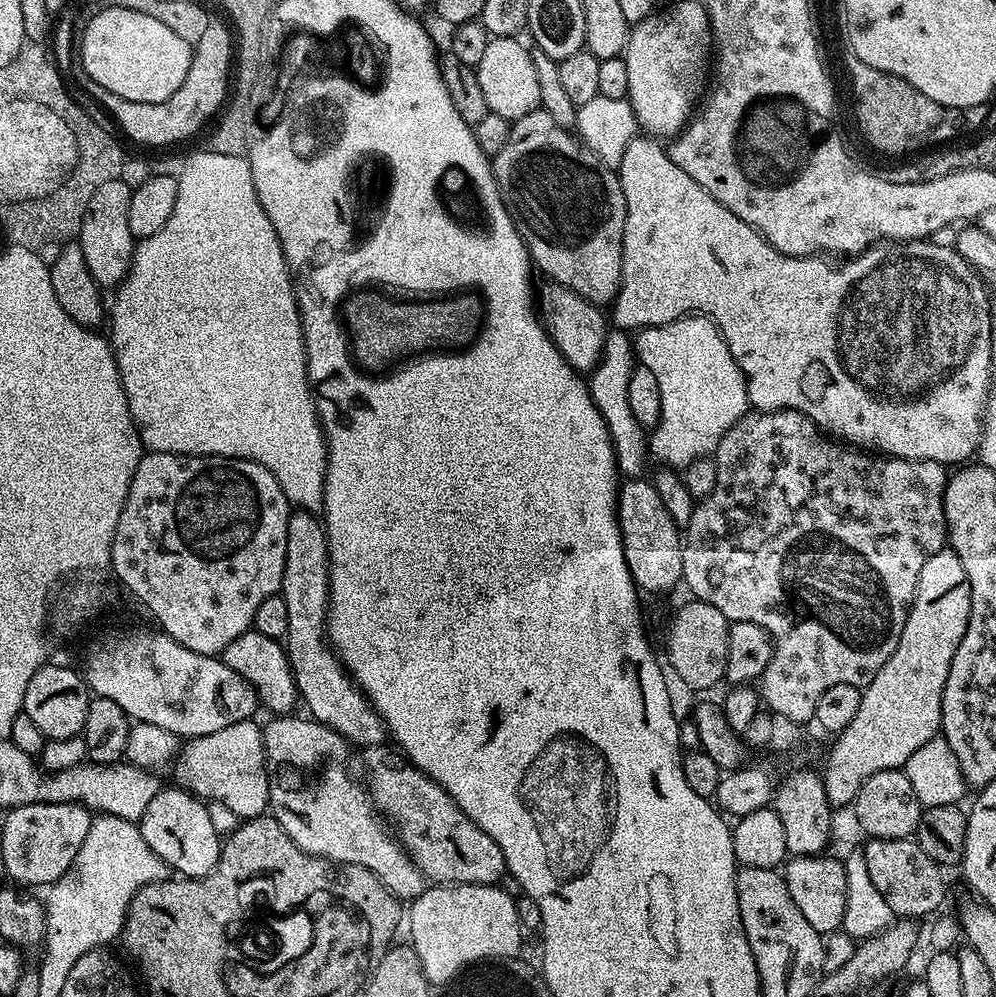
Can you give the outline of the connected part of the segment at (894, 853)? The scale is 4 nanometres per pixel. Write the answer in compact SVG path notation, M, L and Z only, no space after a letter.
M869 839L868 845L862 848L866 858L866 870L878 894L890 906L893 917L917 918L928 916L931 912L939 913L944 904L944 876L941 865L935 864L917 844L915 839L907 840L874 840Z

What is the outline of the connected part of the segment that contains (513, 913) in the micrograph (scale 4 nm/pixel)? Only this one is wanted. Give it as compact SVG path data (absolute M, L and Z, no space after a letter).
M449 884L425 887L423 894L411 901L410 918L415 923L416 946L424 960L426 975L444 979L469 966L475 960L492 960L495 956L516 958L520 952L520 912L516 904L503 892L503 887L490 884Z

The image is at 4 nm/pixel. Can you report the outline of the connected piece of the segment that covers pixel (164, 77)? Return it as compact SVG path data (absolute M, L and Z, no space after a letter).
M126 8L103 9L83 32L79 46L86 73L110 94L126 98L129 104L162 102L182 86L194 58L193 45L178 34L136 10Z

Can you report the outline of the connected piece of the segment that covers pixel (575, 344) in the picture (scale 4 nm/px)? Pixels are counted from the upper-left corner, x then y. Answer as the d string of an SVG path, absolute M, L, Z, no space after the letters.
M544 282L538 288L538 308L542 313L542 323L548 329L548 337L562 354L562 358L581 374L591 373L604 354L604 343L608 341L609 321L597 305L591 304L582 294L574 294L561 284Z

